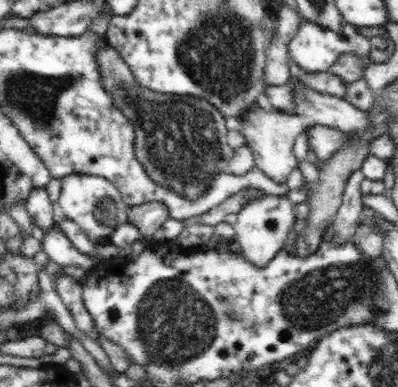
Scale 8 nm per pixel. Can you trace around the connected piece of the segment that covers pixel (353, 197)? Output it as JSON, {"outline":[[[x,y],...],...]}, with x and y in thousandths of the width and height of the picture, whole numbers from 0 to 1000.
{"outline":[[[889,442],[869,473],[859,527],[839,556],[837,592],[844,630],[879,625],[905,587],[912,561],[910,532],[915,530],[907,514],[910,468],[917,468],[917,457],[907,442]]]}

